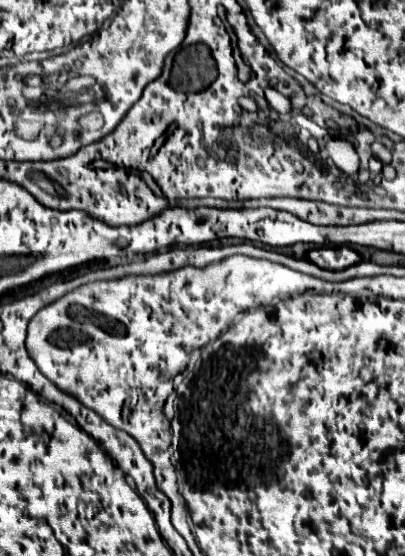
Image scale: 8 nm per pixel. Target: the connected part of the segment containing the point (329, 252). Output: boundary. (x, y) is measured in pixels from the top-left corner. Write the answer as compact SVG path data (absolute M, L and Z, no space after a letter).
M332 246L332 248L314 248L308 252L308 260L328 270L344 270L356 262L362 262L362 256L348 246Z

